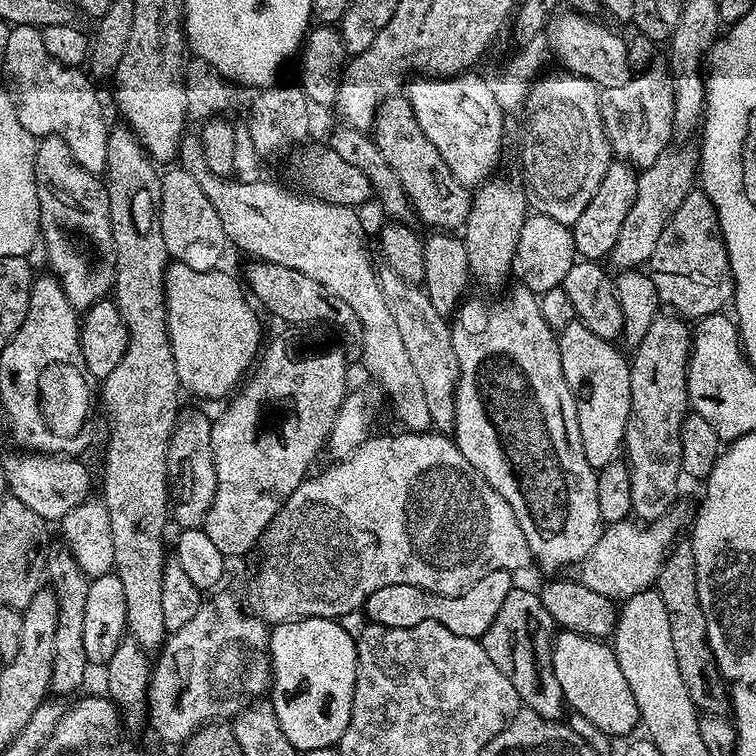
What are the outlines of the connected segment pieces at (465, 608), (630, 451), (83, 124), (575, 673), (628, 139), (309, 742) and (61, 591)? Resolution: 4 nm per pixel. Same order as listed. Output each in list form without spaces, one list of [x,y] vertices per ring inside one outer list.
[[[494,570],[494,574],[478,578],[474,586],[457,596],[439,596],[418,586],[382,586],[382,590],[374,590],[374,594],[366,598],[362,611],[371,623],[381,624],[383,628],[418,626],[418,622],[429,620],[446,626],[446,630],[454,630],[454,634],[480,640],[486,630],[490,630],[494,618],[498,618],[498,610],[502,610],[502,602],[506,602],[506,594],[510,594],[513,587],[513,573],[506,570]]]
[[[657,314],[650,330],[630,356],[630,418],[626,422],[623,455],[626,457],[633,499],[631,515],[637,521],[665,515],[682,481],[680,427],[689,415],[688,357],[692,350],[689,325],[675,314]]]
[[[17,24],[9,27],[6,38],[4,80],[8,96],[16,104],[18,122],[30,135],[43,138],[57,136],[70,146],[70,154],[86,170],[100,174],[106,169],[110,124],[104,121],[104,108],[96,97],[97,85],[87,71],[71,68],[58,58],[50,58],[42,42],[40,29]]]
[[[557,631],[552,642],[552,665],[554,678],[558,678],[560,683],[563,703],[571,711],[586,714],[586,718],[590,718],[598,730],[613,738],[624,736],[635,728],[637,730],[641,723],[638,705],[618,666],[618,658],[611,643],[595,636]]]
[[[653,66],[643,69],[639,74],[633,75],[622,86],[607,86],[600,92],[600,114],[602,126],[608,139],[608,145],[613,153],[623,163],[631,164],[637,170],[654,166],[654,162],[669,147],[674,140],[672,122],[674,120],[674,86],[672,77],[668,75],[667,67]]]
[[[306,618],[285,620],[275,625],[268,638],[270,661],[270,707],[282,726],[282,734],[290,738],[297,753],[306,750],[322,750],[339,745],[342,734],[350,722],[350,710],[354,702],[356,681],[356,642],[353,636],[342,630],[339,620]]]
[[[56,546],[48,553],[47,579],[52,579],[51,587],[60,597],[58,604],[58,630],[54,630],[54,670],[52,671],[51,691],[60,696],[71,692],[79,693],[84,684],[84,671],[90,668],[86,658],[85,644],[82,643],[82,621],[86,615],[86,594],[89,577],[78,566],[67,546]]]

